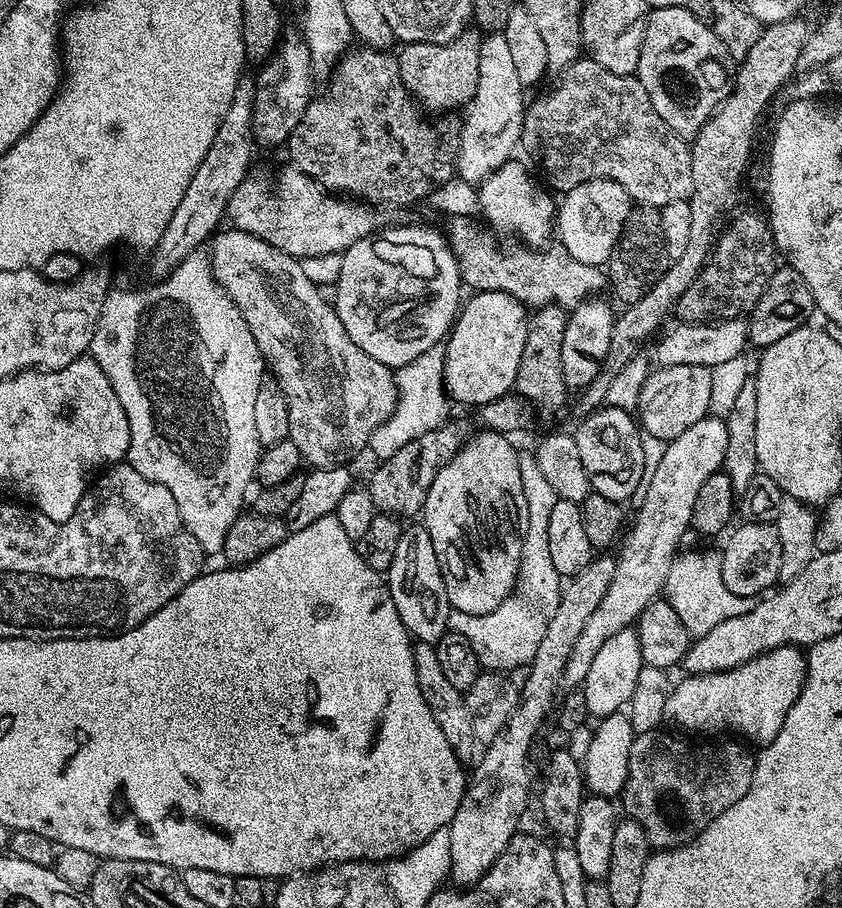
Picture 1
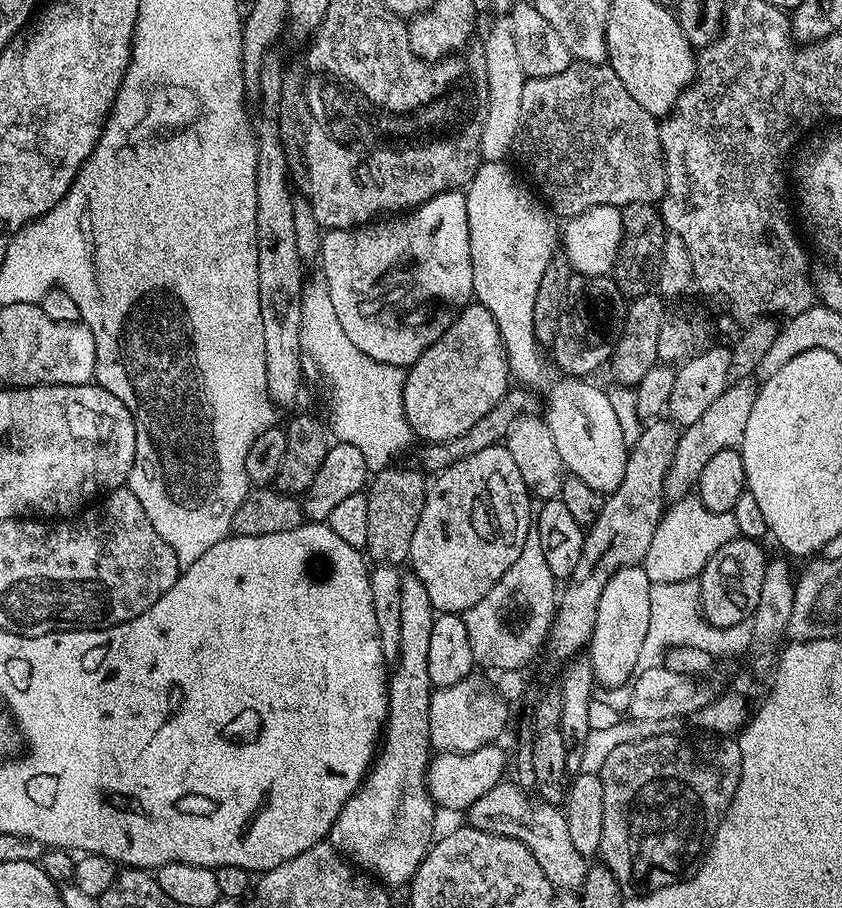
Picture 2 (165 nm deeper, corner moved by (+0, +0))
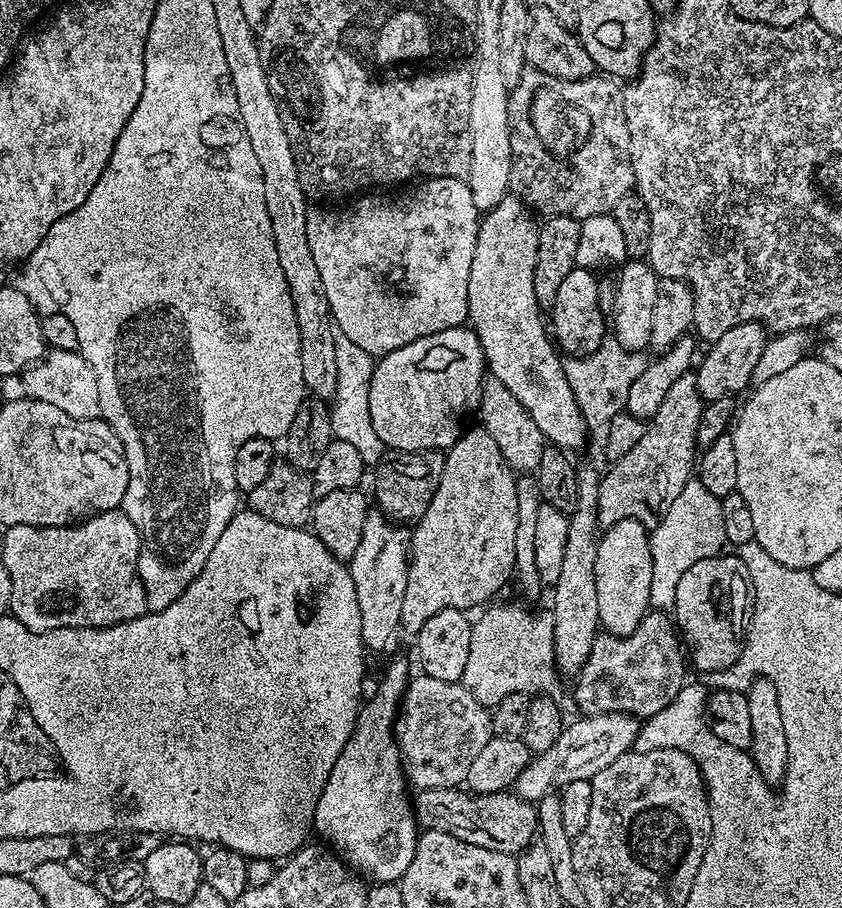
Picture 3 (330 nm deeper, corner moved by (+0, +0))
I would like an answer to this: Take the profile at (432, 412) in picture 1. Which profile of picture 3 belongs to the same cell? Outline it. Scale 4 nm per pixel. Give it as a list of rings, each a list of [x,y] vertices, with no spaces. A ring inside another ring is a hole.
[[[337,331],[338,342],[338,386],[336,395],[330,401],[332,410],[332,434],[335,439],[350,442],[362,454],[365,466],[375,466],[384,457],[385,447],[370,416],[370,388],[376,360],[362,346],[354,346],[346,334]]]

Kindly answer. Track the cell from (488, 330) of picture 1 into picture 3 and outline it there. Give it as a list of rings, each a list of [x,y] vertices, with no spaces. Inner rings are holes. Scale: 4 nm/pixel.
[[[468,326],[442,330],[376,360],[370,388],[370,416],[385,449],[447,450],[464,435],[468,415],[479,409],[485,385],[486,359],[477,333]]]

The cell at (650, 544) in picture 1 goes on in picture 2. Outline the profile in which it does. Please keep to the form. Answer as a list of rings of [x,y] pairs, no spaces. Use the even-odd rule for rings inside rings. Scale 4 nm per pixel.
[[[751,379],[731,381],[724,392],[718,394],[717,400],[702,413],[702,418],[680,432],[678,450],[674,450],[674,462],[670,462],[670,470],[664,479],[664,494],[669,501],[681,500],[695,489],[702,469],[710,462],[710,458],[714,458],[714,454],[739,448],[746,434],[746,422],[750,418],[750,409],[754,407],[757,391],[757,385]]]

